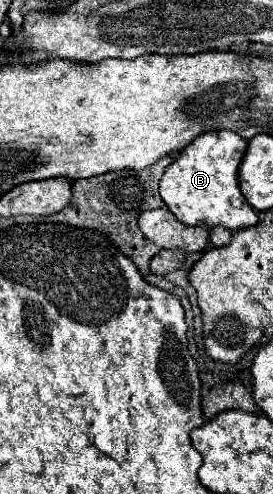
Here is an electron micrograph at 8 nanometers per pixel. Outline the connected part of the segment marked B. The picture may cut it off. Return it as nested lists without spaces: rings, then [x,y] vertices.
[[[209,131],[197,137],[191,145],[181,151],[159,183],[163,203],[171,213],[185,225],[207,225],[227,227],[239,231],[257,225],[257,211],[247,203],[239,189],[239,165],[245,157],[247,141],[233,131]]]

